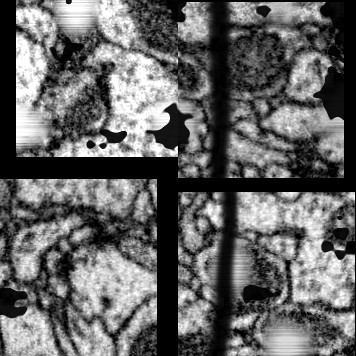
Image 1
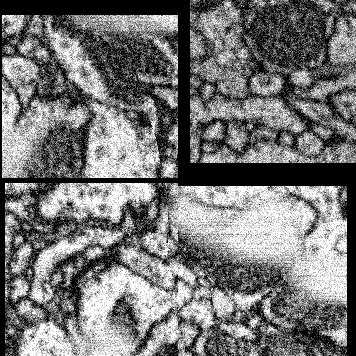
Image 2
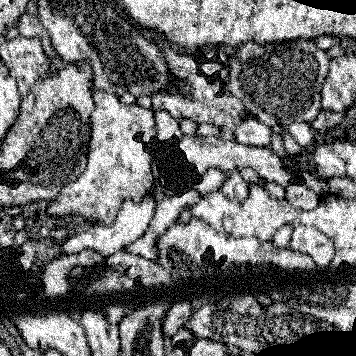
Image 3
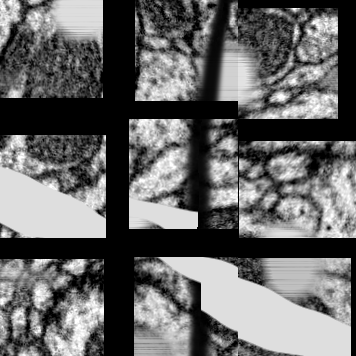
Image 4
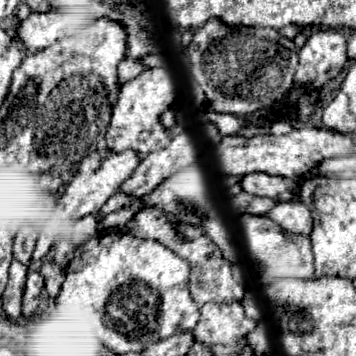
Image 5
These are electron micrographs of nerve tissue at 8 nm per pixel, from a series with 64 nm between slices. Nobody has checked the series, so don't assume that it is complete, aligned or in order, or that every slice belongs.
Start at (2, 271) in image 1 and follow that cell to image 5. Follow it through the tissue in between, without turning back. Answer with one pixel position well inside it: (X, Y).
(26, 240)

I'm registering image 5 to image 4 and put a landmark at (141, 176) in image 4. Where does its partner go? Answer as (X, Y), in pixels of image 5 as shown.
(124, 184)

